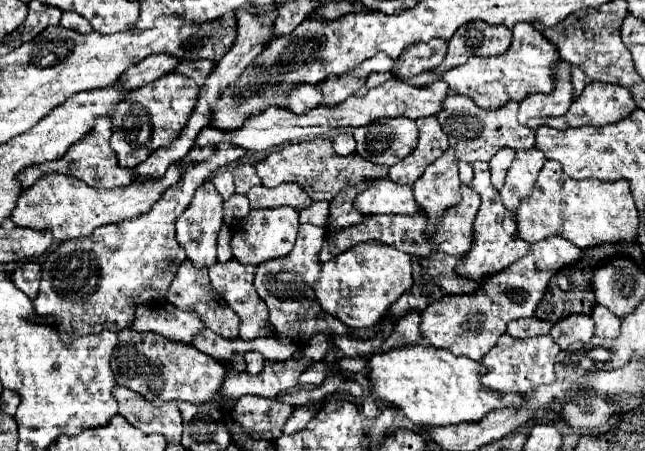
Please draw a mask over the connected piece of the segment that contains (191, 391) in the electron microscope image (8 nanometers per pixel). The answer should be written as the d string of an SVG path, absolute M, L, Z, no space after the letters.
M131 328L121 330L117 336L119 344L111 356L111 368L119 386L139 392L155 406L161 406L169 400L203 404L223 398L221 386L225 380L225 366L199 352L195 346L185 348L185 344L165 340L153 332L133 332Z

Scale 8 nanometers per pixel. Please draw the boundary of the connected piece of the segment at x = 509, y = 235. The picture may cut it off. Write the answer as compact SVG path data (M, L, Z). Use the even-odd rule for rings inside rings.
M477 162L473 166L475 166L475 176L473 176L471 184L473 184L473 190L477 190L481 194L481 208L479 208L477 218L475 218L473 248L461 258L461 264L459 264L457 270L459 270L459 274L477 280L477 276L487 276L487 274L501 272L503 268L507 268L515 260L527 256L529 254L529 244L519 238L513 216L509 216L509 210L501 204L499 192L491 186L489 164L487 162Z

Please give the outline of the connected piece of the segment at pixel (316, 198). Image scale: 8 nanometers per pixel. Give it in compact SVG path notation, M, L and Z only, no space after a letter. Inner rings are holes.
M313 138L313 140L305 140L299 144L289 144L289 146L281 146L277 150L273 150L265 160L255 164L257 168L257 176L261 178L261 184L267 188L275 188L283 182L295 182L299 184L313 202L331 202L337 192L341 188L345 188L345 184L359 184L361 180L375 180L375 178L387 178L387 170L385 166L377 166L377 164L369 164L369 160L365 160L363 156L351 154L351 156L337 156L333 152L331 140L329 138Z

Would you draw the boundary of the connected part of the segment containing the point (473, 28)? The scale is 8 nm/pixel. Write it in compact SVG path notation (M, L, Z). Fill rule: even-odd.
M471 22L467 26L461 26L457 36L453 36L453 40L449 42L449 48L447 48L447 56L437 68L423 72L421 76L413 76L405 82L411 86L417 86L417 88L425 88L425 86L433 84L433 76L441 78L443 72L465 64L469 54L497 56L497 54L503 54L509 48L509 44L511 44L509 28L497 28L497 26L489 26L489 24L481 24L481 22Z

